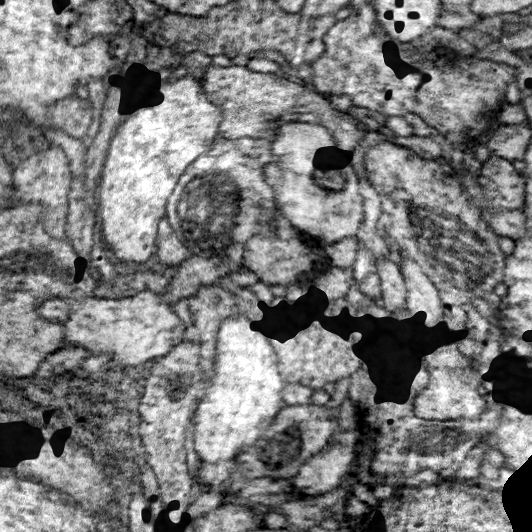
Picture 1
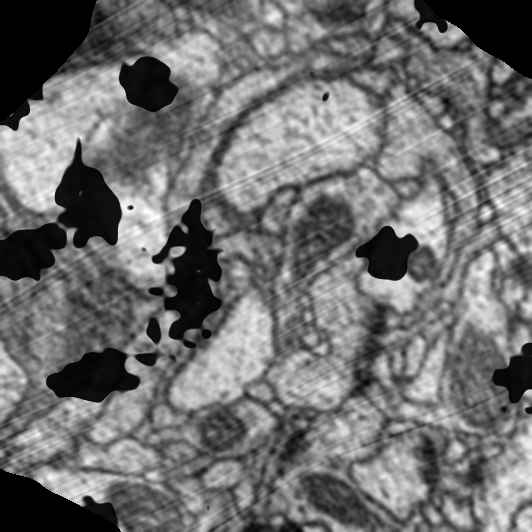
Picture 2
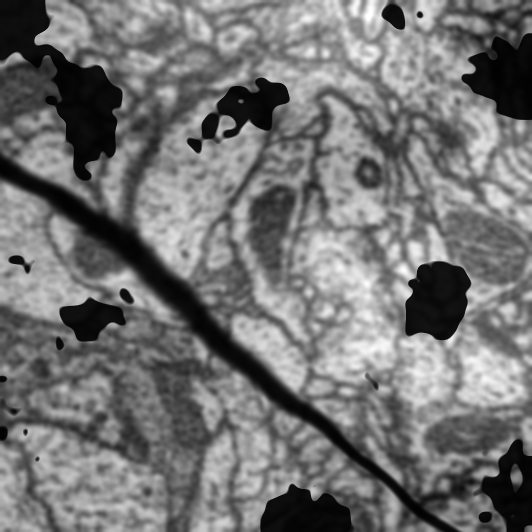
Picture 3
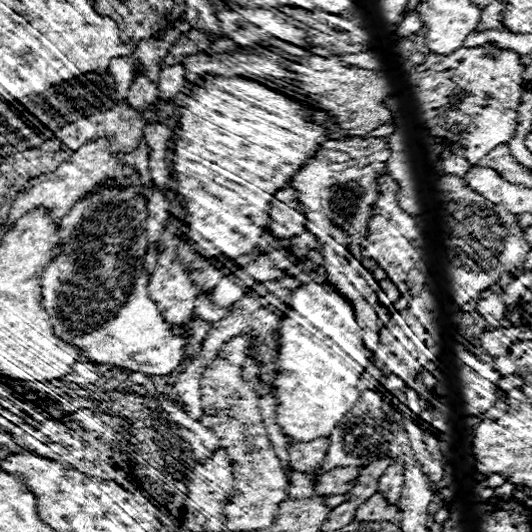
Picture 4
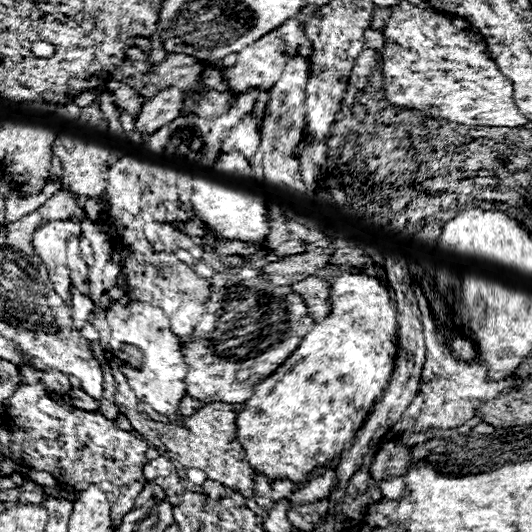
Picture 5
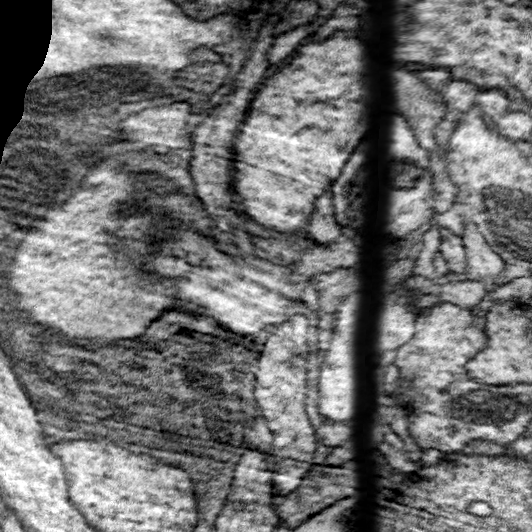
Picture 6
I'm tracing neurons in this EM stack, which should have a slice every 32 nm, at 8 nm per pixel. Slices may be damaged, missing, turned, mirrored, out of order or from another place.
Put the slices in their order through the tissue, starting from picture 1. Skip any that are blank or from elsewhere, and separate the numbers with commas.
1, 6, 5, 2, 3, 4

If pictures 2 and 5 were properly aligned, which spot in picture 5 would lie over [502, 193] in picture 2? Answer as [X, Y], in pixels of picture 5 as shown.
[124, 444]

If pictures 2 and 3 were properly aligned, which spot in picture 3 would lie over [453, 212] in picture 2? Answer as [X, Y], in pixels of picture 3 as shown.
[368, 119]

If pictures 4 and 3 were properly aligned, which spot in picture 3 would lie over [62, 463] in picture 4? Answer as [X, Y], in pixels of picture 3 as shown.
[64, 430]

